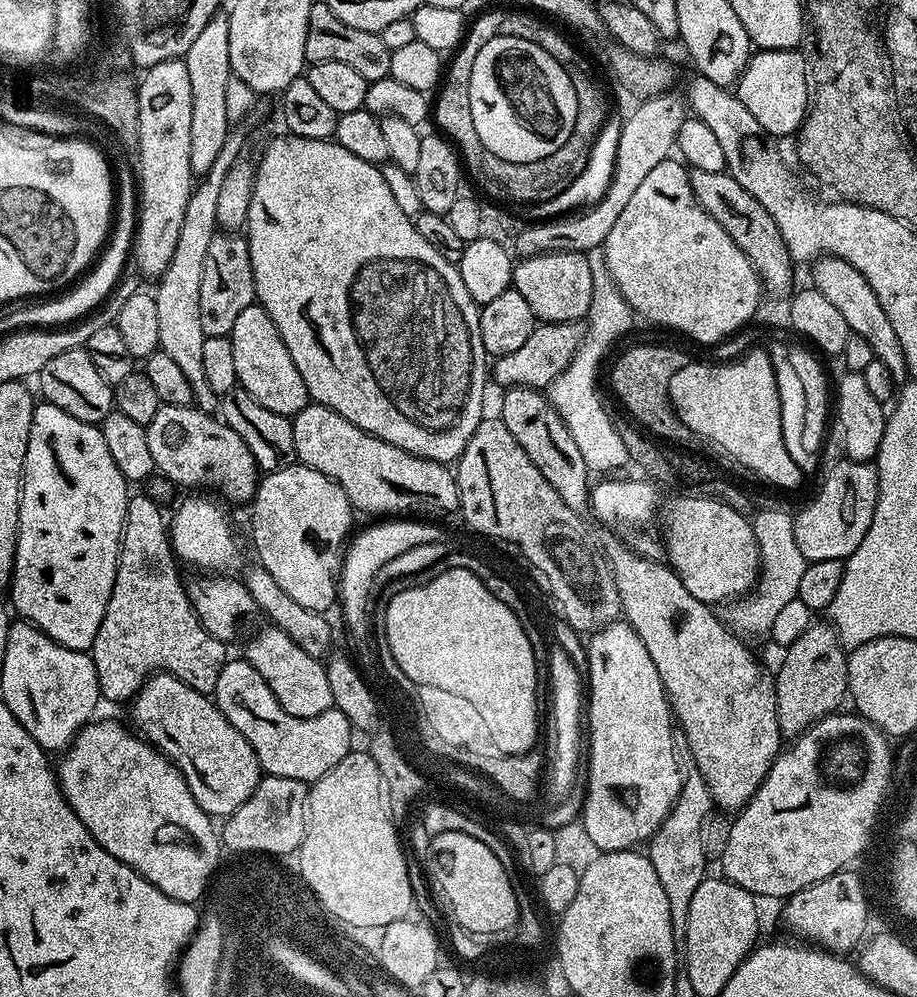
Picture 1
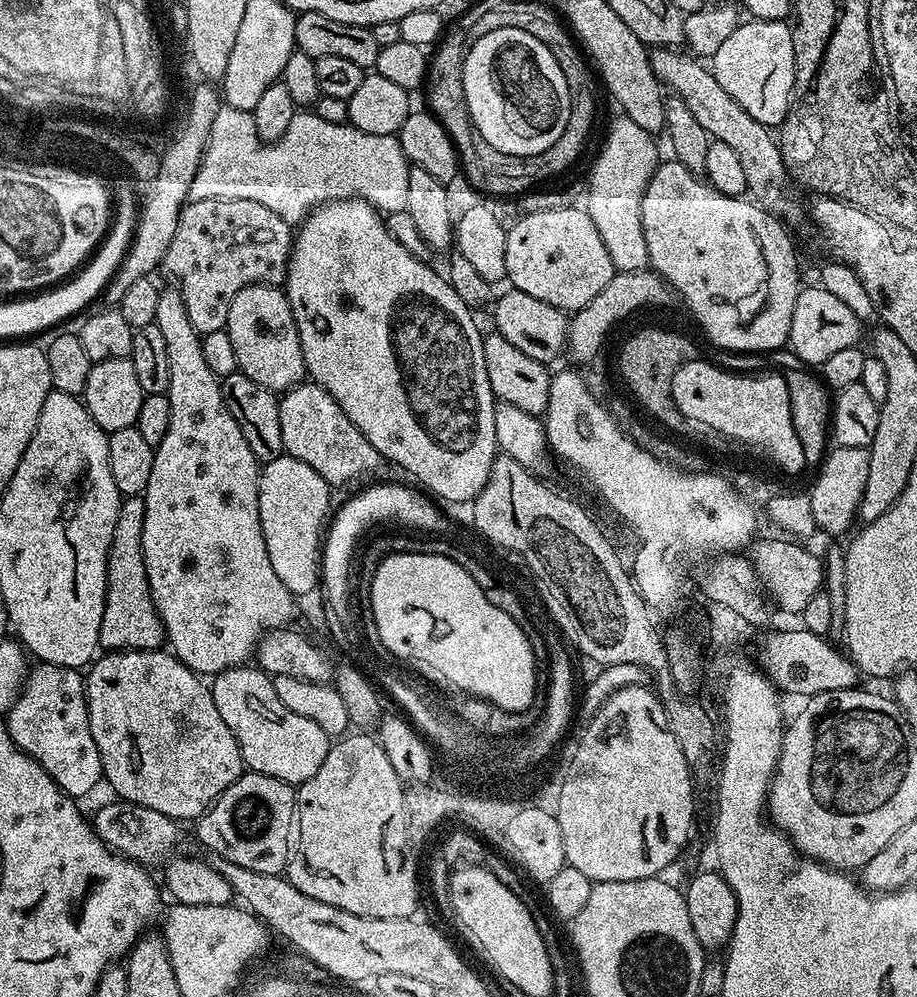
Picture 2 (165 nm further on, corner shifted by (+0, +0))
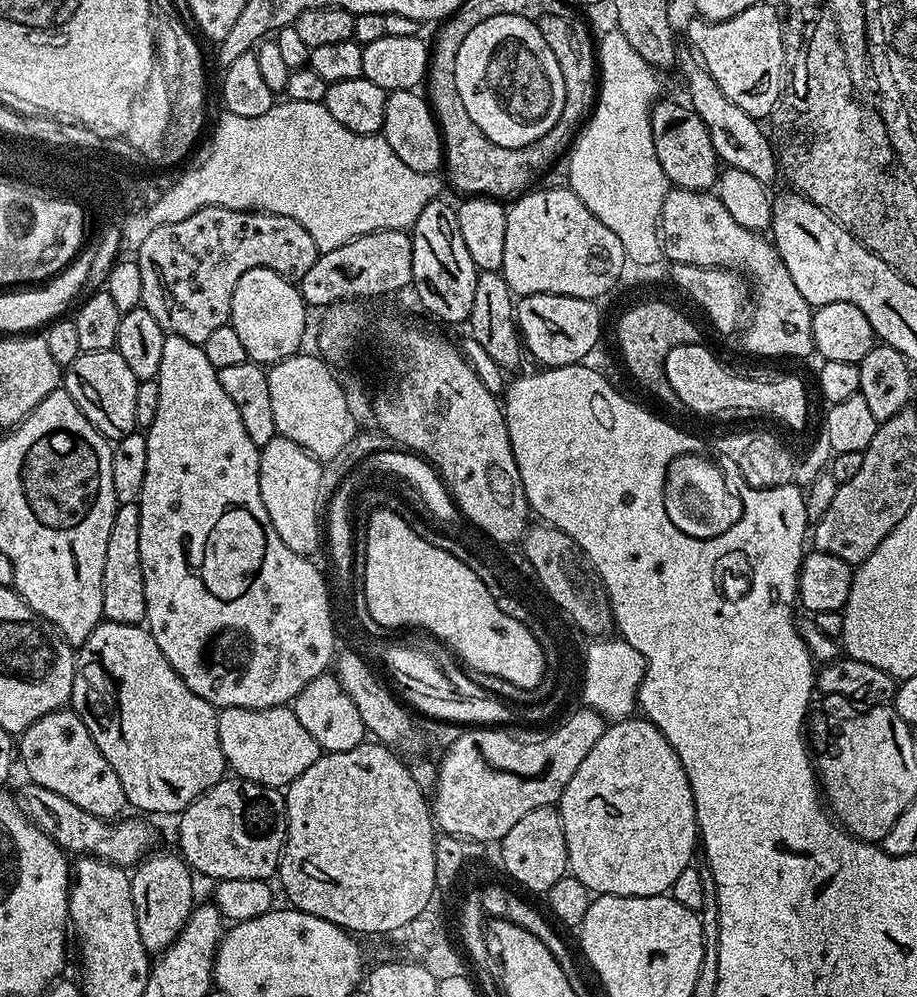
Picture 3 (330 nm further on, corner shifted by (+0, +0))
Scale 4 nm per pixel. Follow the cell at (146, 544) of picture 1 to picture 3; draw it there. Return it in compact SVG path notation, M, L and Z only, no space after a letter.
M121 504L113 511L110 542L104 544L102 610L104 620L143 625L146 620L146 586L142 578L142 554L138 550L140 505Z

